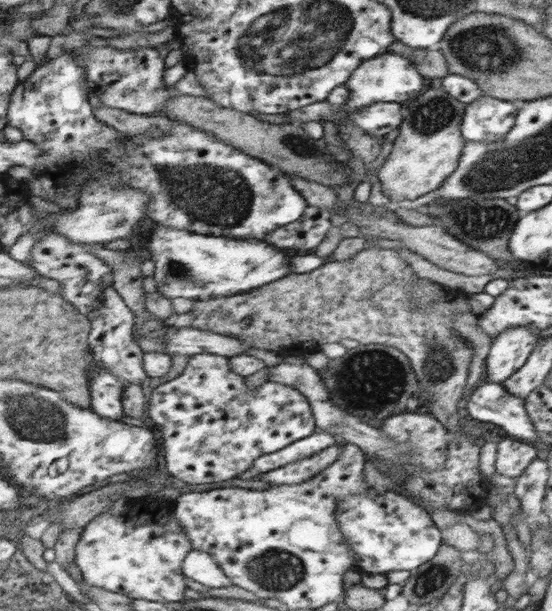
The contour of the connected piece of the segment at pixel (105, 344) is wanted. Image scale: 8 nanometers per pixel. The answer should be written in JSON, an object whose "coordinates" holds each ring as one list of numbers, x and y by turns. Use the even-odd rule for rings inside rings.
{"coordinates":[[55,232,37,240,30,258,32,261,29,266,37,268,41,276,57,280,62,287,64,299,79,307,83,315,91,320,92,332,88,344,94,359,104,367,109,367,119,379,126,379,129,384,146,385,150,377,143,365,144,351,133,339,135,315,110,284,113,279,111,266,91,253,91,244,71,242,69,238]]}

